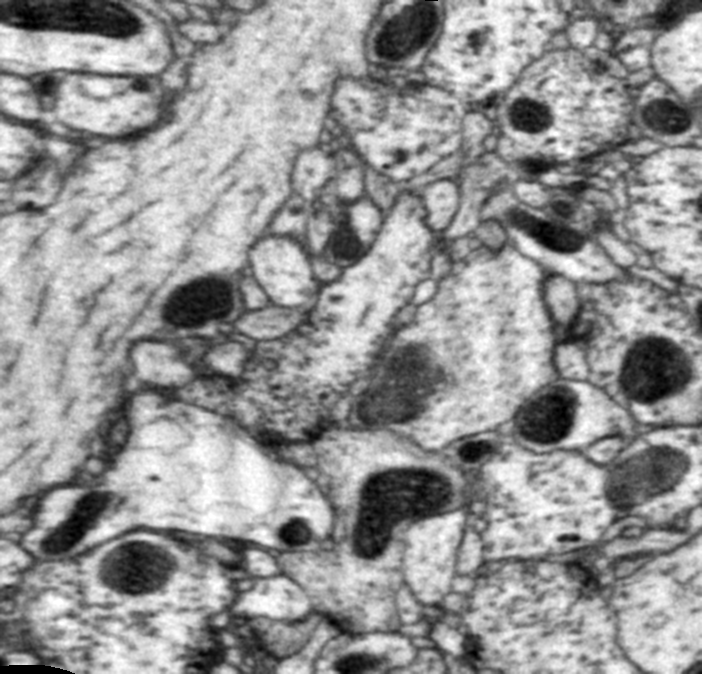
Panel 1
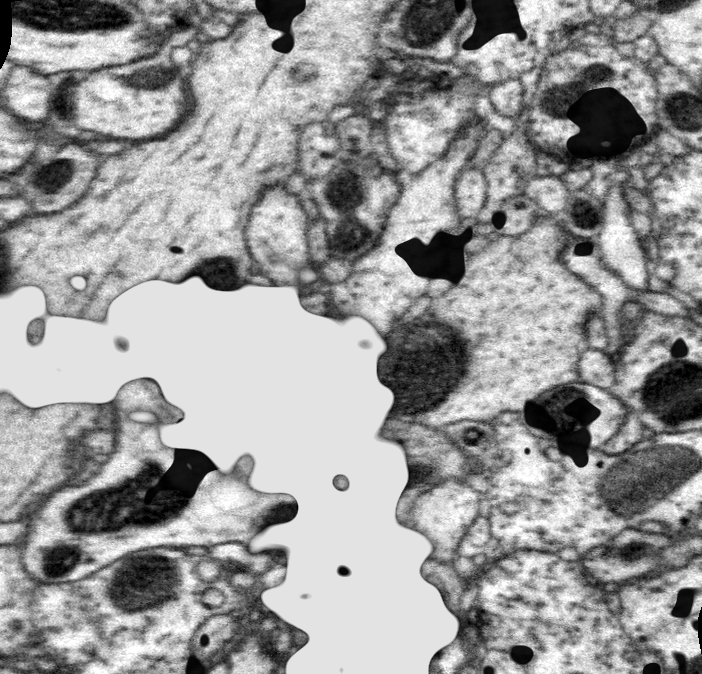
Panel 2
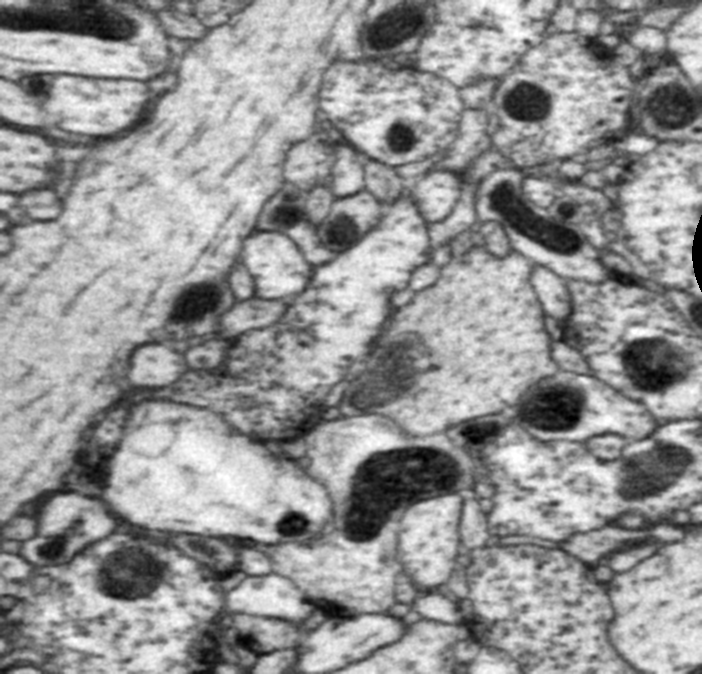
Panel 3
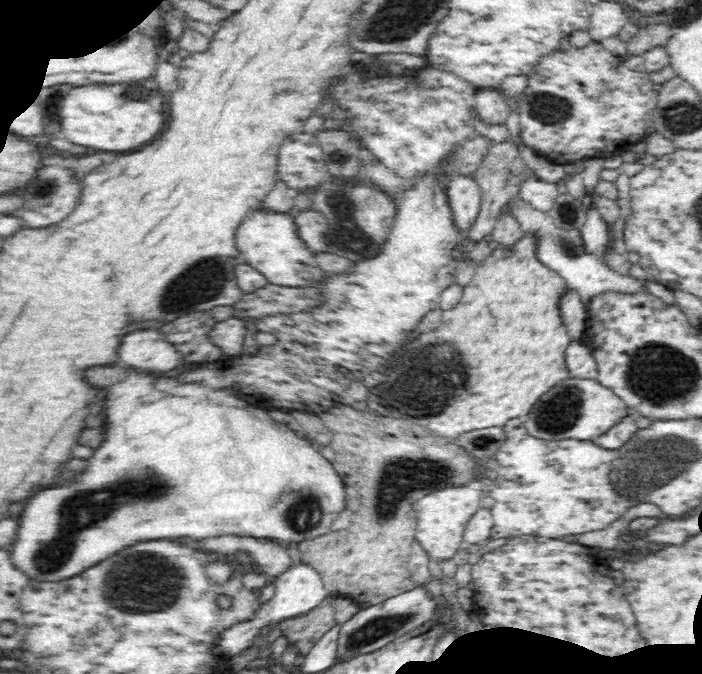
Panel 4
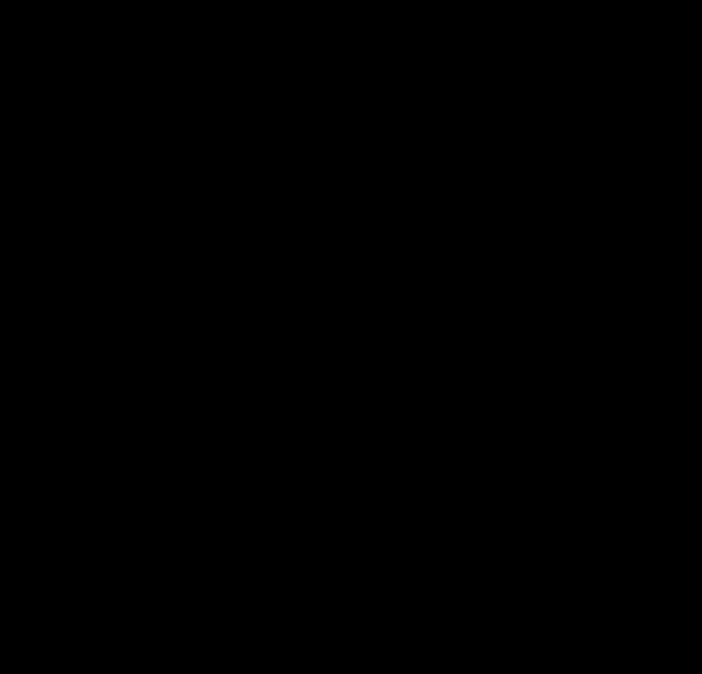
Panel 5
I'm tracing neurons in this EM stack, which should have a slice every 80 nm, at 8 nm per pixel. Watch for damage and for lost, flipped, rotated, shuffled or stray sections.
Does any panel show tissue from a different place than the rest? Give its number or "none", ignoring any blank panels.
none

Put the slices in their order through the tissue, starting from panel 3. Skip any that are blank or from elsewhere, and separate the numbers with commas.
3, 1, 4, 2

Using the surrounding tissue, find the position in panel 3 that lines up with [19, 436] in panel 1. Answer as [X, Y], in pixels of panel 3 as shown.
[11, 437]

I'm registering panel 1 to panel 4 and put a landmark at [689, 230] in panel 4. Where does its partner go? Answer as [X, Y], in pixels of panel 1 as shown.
[699, 226]

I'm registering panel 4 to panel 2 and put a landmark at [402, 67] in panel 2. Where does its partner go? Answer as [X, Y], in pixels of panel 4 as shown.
[377, 71]

